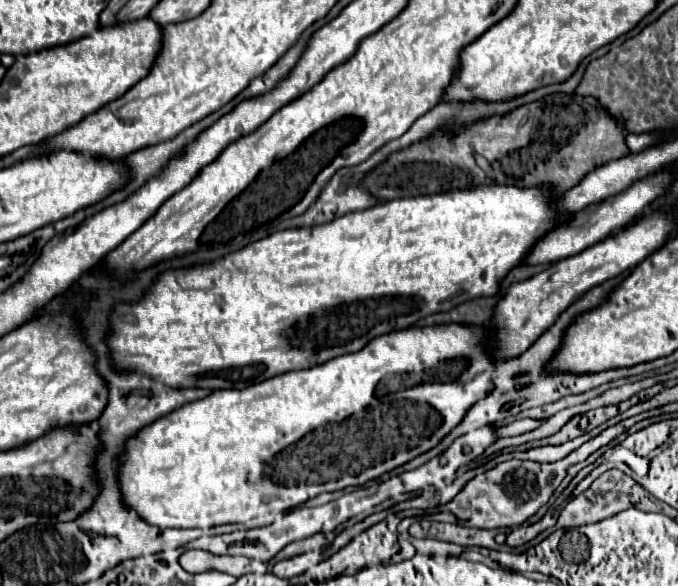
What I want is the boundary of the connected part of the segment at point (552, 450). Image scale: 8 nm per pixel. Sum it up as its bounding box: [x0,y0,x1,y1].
[511,433,587,463]

